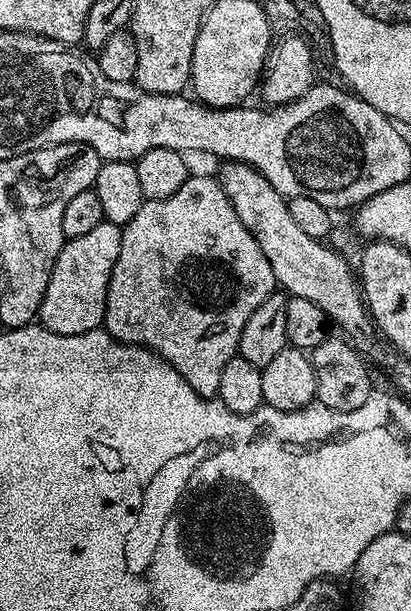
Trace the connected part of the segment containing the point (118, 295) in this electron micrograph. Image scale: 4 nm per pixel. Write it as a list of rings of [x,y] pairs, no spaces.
[[[189,174],[188,179],[173,196],[166,200],[145,199],[144,204],[130,217],[128,223],[122,227],[122,241],[118,249],[118,261],[114,261],[114,269],[110,273],[110,285],[106,289],[106,313],[104,314],[103,330],[108,331],[120,343],[135,343],[141,347],[146,347],[156,355],[161,355],[165,361],[172,366],[194,389],[194,393],[205,397],[215,396],[218,392],[218,380],[222,377],[222,369],[226,361],[237,358],[240,350],[240,338],[242,329],[246,329],[246,321],[250,321],[250,316],[266,297],[270,297],[277,290],[278,284],[274,277],[274,269],[270,269],[270,261],[266,261],[266,253],[254,241],[250,229],[242,225],[234,205],[228,199],[228,194],[224,191],[219,180],[208,175]]]

